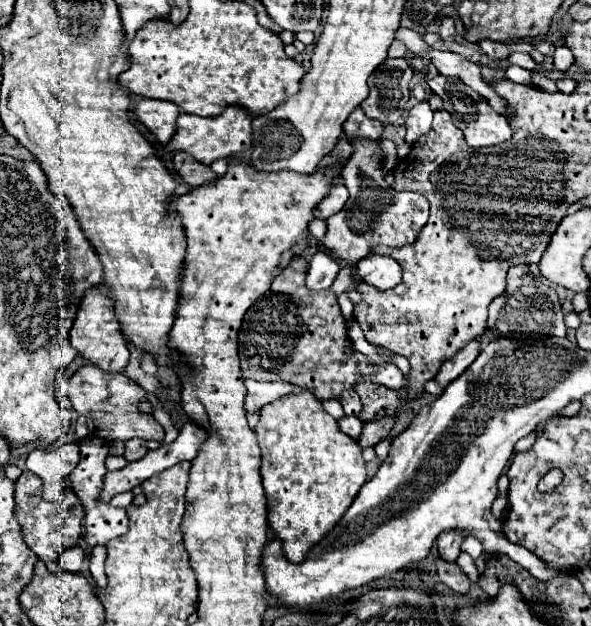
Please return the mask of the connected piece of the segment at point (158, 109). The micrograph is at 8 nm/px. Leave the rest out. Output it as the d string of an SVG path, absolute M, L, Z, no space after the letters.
M142 99L136 105L138 119L158 137L160 143L168 143L176 131L176 119L180 115L178 105L154 99Z

